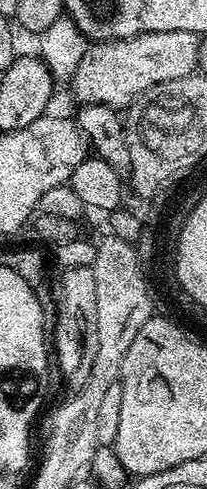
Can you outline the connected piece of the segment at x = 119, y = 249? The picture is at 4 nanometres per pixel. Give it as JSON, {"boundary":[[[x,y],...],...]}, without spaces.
{"boundary":[[[113,234],[100,240],[92,270],[96,283],[97,354],[92,364],[92,376],[98,384],[106,384],[110,376],[115,384],[121,381],[125,355],[144,322],[154,314],[150,309],[150,288],[142,272],[143,265],[135,245]]]}

